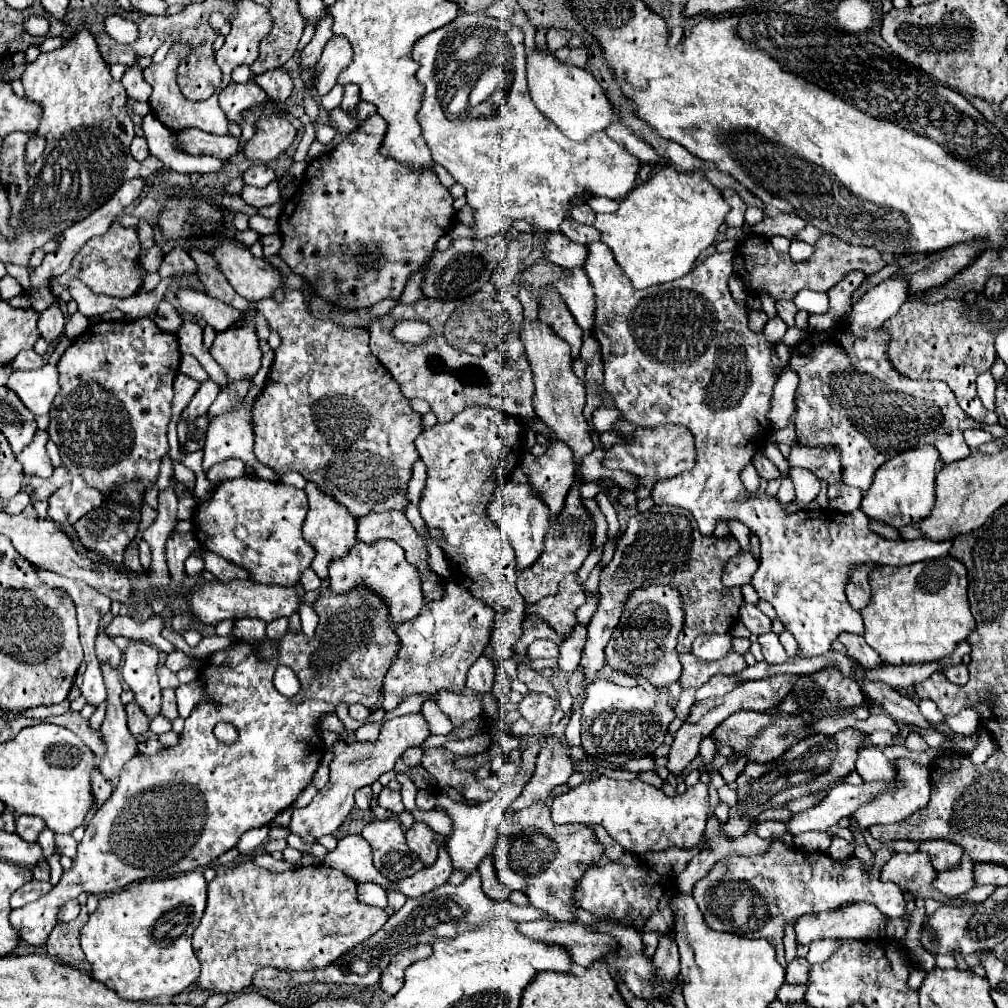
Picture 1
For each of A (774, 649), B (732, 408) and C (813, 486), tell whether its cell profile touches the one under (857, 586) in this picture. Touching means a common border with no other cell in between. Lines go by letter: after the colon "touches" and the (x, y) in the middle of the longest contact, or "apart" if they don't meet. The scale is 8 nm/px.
A: apart
B: touches (847, 582)
C: apart

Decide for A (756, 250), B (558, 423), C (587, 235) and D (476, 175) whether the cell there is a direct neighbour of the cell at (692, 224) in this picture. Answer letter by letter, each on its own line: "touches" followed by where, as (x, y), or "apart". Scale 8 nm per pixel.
A: apart
B: apart
C: touches (597, 231)
D: touches (628, 193)

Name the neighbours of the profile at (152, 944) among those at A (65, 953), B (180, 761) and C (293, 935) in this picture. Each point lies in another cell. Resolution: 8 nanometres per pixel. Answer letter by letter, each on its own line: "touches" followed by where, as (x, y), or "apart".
A: touches (81, 946)
B: touches (152, 879)
C: touches (193, 934)

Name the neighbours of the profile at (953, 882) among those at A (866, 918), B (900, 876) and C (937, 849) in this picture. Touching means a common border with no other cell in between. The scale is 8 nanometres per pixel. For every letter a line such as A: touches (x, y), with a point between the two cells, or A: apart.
A: apart
B: touches (940, 891)
C: touches (952, 867)

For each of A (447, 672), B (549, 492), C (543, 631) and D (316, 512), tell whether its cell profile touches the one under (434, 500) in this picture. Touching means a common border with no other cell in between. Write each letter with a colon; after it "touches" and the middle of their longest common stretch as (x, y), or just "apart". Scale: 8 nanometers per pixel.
A: touches (485, 603)
B: touches (520, 458)
C: touches (520, 637)
D: apart

